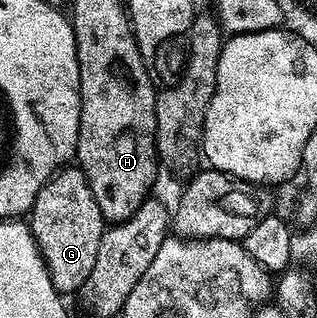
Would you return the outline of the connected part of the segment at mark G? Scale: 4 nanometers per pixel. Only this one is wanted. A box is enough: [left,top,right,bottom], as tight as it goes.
[31,167,107,297]

